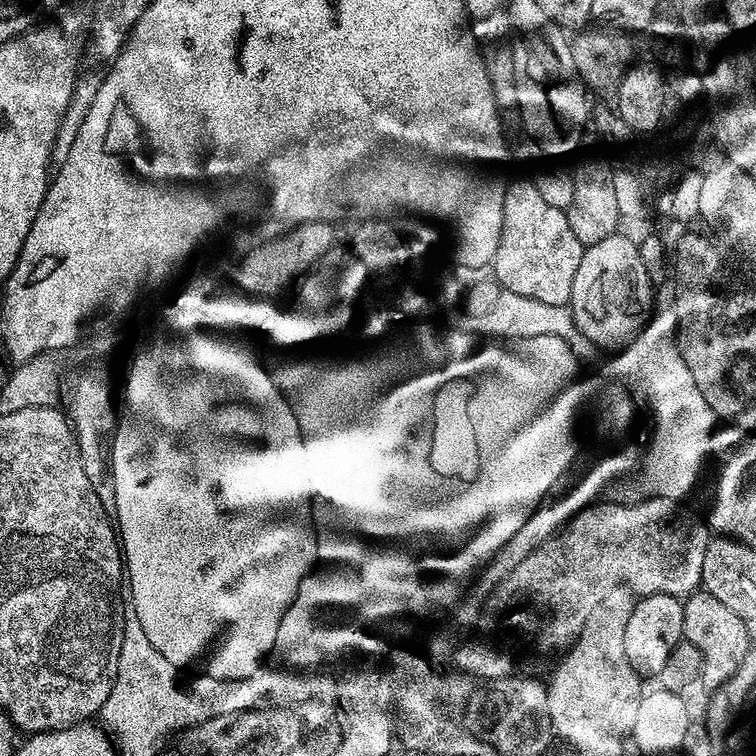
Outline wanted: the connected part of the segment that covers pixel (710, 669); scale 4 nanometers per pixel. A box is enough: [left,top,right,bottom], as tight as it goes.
[683,590,753,690]

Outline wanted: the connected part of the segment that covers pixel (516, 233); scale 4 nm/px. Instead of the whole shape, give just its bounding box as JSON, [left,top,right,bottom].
[490,179,585,307]

